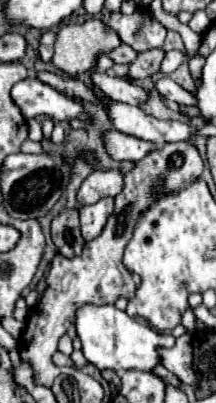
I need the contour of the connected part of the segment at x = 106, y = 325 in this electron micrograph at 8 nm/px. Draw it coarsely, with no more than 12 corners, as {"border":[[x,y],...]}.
{"border":[[110,304],[78,306],[74,326],[98,370],[150,372],[174,346]]}

